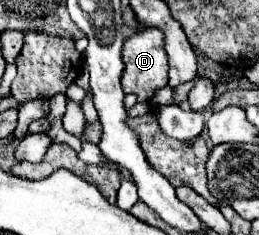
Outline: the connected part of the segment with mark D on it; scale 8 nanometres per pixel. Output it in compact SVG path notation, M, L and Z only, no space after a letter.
M146 28L142 32L134 32L128 40L124 40L122 60L124 60L122 90L124 94L136 94L138 102L148 102L154 90L164 88L168 84L168 56L164 50L162 30Z

